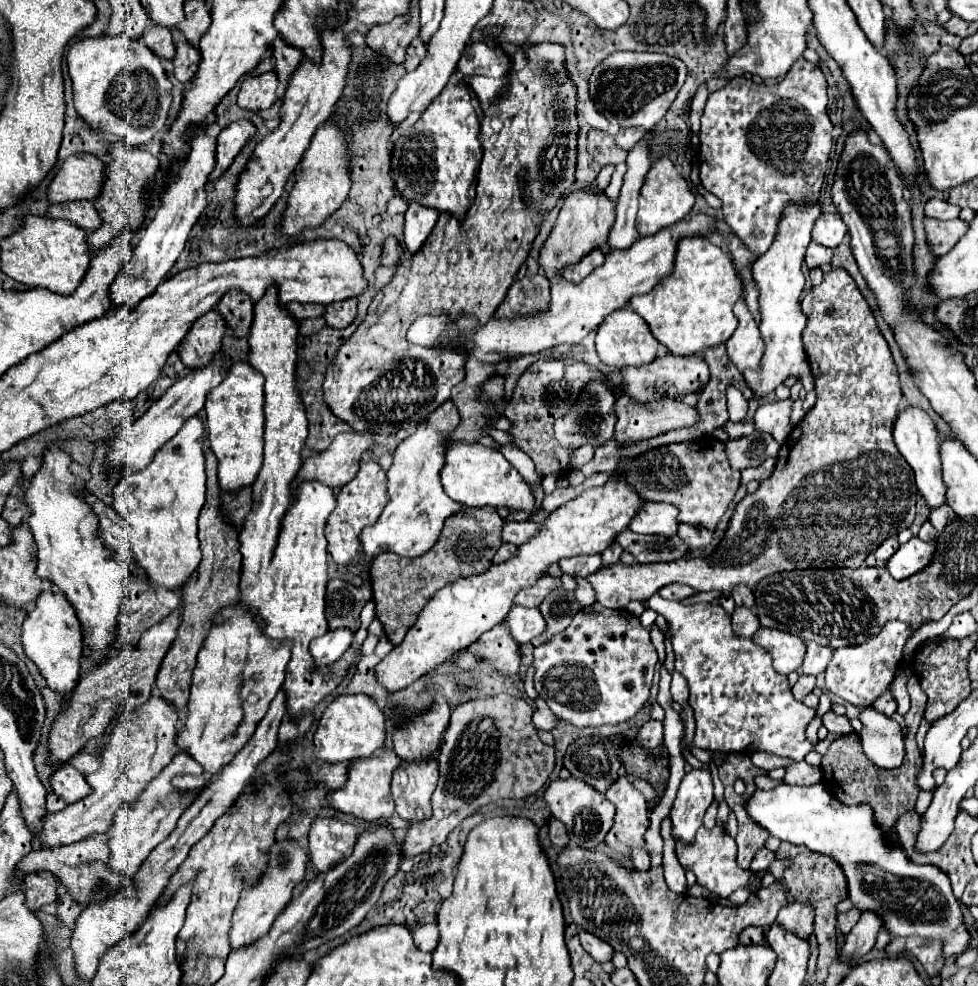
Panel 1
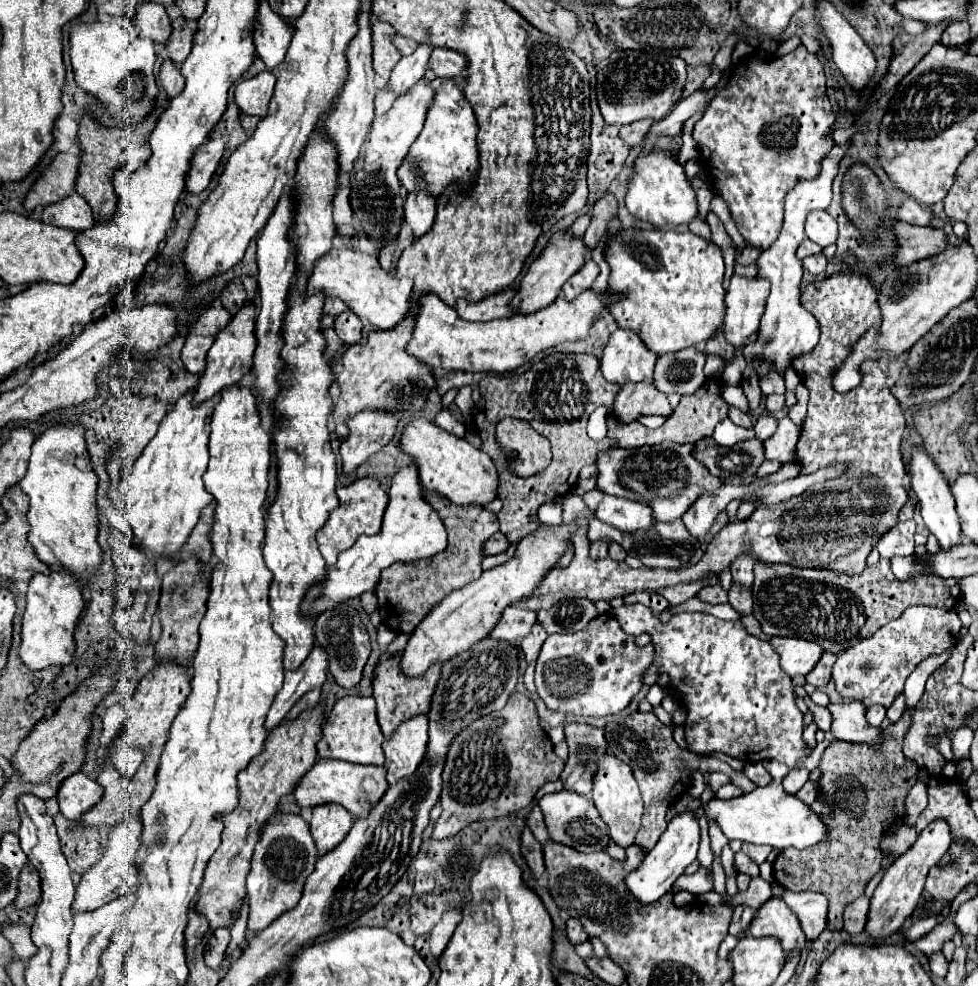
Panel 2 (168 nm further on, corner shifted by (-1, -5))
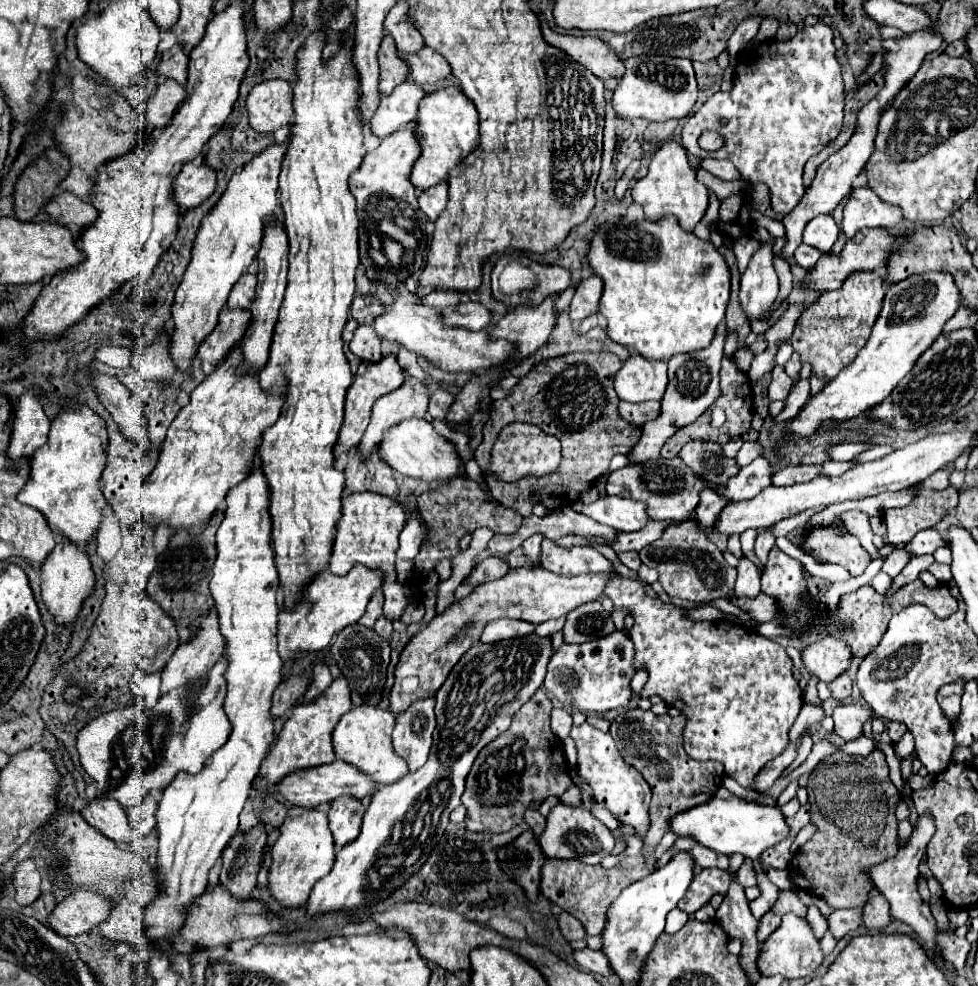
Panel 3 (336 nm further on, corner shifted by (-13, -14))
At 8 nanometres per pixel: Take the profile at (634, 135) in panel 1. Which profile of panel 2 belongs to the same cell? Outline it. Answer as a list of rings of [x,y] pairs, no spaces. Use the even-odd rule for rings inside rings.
[[[643,119],[643,121],[635,121],[631,125],[625,125],[625,127],[621,127],[621,139],[629,147],[635,147],[635,145],[639,145],[643,141],[643,137],[649,131],[651,125],[653,125],[651,119]]]

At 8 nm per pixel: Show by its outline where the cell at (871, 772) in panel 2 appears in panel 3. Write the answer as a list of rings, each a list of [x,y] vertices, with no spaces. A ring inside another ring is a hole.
[[[875,750],[869,756],[845,752],[827,756],[811,772],[805,788],[809,792],[811,824],[817,826],[817,832],[793,854],[789,876],[795,888],[823,894],[823,900],[833,908],[863,908],[867,898],[841,898],[841,892],[865,884],[861,870],[881,864],[899,850],[895,808],[901,796],[889,778],[885,754]]]

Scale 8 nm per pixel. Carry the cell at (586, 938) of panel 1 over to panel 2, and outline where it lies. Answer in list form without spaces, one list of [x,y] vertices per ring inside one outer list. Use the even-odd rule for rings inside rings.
[[[569,919],[567,921],[567,937],[573,945],[581,945],[581,943],[591,943],[591,937],[585,933],[585,929],[579,925],[579,921]]]

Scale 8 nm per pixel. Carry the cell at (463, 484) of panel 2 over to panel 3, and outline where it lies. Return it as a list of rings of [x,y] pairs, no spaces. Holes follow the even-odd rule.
[[[407,418],[407,420],[391,426],[391,430],[387,430],[387,434],[383,436],[383,442],[379,444],[379,456],[393,470],[413,476],[413,478],[427,480],[427,482],[453,478],[453,476],[457,476],[459,466],[461,466],[455,444],[451,444],[449,440],[439,436],[433,430],[431,422],[427,422],[425,418]]]

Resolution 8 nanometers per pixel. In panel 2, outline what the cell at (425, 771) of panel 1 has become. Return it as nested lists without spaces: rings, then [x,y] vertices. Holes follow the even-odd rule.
[[[421,715],[405,721],[389,741],[385,739],[383,751],[389,785],[411,777],[427,753],[427,717]]]

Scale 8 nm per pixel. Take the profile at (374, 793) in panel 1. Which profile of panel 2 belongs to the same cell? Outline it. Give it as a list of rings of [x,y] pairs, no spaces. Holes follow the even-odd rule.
[[[321,759],[319,765],[311,767],[309,773],[305,773],[297,787],[295,787],[295,799],[301,807],[319,807],[327,803],[337,803],[343,805],[355,819],[357,817],[367,817],[371,813],[373,805],[383,799],[383,791],[387,791],[387,771],[385,767],[377,765],[355,765],[347,761],[335,761],[335,759]]]

